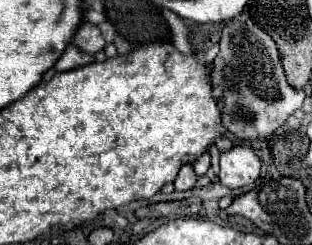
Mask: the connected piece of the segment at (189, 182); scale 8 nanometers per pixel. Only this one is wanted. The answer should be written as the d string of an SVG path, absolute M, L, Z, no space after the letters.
M192 164L182 166L182 170L178 172L178 176L176 176L176 180L174 180L176 192L182 192L182 190L190 190L190 188L194 188L196 180L198 180L198 176L196 176L196 172L194 172L194 166L192 166Z

